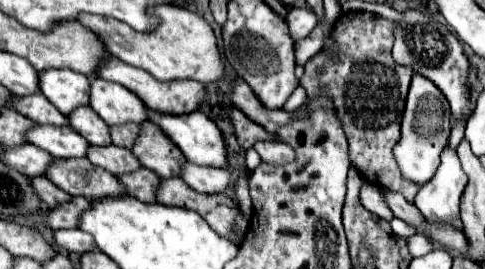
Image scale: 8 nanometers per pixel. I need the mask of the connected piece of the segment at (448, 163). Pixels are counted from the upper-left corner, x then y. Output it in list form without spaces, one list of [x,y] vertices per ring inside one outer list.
[[[447,145],[441,153],[441,165],[435,171],[435,177],[421,187],[415,205],[429,221],[449,221],[461,229],[463,221],[459,217],[459,205],[465,185],[467,175],[461,169],[457,151]]]

